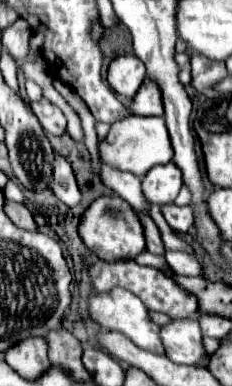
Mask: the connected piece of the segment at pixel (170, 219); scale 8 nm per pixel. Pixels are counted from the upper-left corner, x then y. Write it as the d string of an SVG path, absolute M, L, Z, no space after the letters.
M173 203L169 205L163 205L161 207L161 213L165 217L165 221L177 231L177 233L187 233L189 227L193 225L193 209L187 205L187 207L177 207Z

